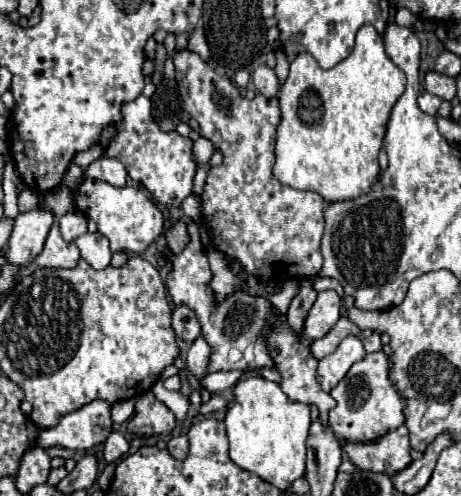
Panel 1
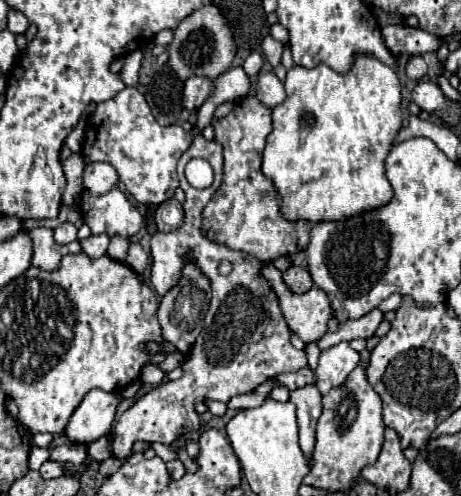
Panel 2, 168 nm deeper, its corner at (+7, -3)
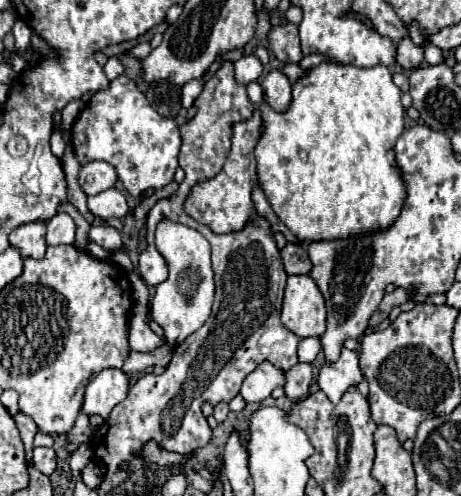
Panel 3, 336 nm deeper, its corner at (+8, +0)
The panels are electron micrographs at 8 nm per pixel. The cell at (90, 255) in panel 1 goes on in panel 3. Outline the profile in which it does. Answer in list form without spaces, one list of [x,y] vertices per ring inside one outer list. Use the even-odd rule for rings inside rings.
[[[92,226],[90,240],[96,242],[96,244],[100,244],[108,252],[116,252],[116,250],[122,248],[122,236],[112,226],[96,226],[96,228]]]

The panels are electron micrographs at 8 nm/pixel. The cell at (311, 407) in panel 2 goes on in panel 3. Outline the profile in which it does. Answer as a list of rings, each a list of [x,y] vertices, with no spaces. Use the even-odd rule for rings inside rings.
[[[296,362],[288,372],[286,372],[286,396],[292,400],[302,400],[308,396],[308,388],[310,388],[310,380],[312,380],[312,364],[308,362]]]

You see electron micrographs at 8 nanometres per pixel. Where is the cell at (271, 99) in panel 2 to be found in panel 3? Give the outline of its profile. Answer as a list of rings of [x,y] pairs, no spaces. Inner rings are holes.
[[[280,70],[268,72],[260,84],[264,88],[264,100],[272,110],[276,112],[288,110],[292,102],[292,84]]]

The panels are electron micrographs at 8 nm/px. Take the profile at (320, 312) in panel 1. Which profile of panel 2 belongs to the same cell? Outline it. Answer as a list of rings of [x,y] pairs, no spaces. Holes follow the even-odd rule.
[[[267,263],[263,267],[263,277],[273,285],[277,293],[289,329],[297,333],[299,339],[305,343],[319,341],[327,333],[327,323],[331,317],[331,303],[325,291],[313,287],[307,293],[293,295],[285,287],[281,279],[281,271],[277,271],[273,263]]]

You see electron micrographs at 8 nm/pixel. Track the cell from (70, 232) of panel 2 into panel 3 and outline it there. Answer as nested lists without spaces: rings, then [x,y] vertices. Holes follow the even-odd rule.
[[[58,212],[46,226],[48,226],[46,244],[74,244],[76,224],[70,214]]]

